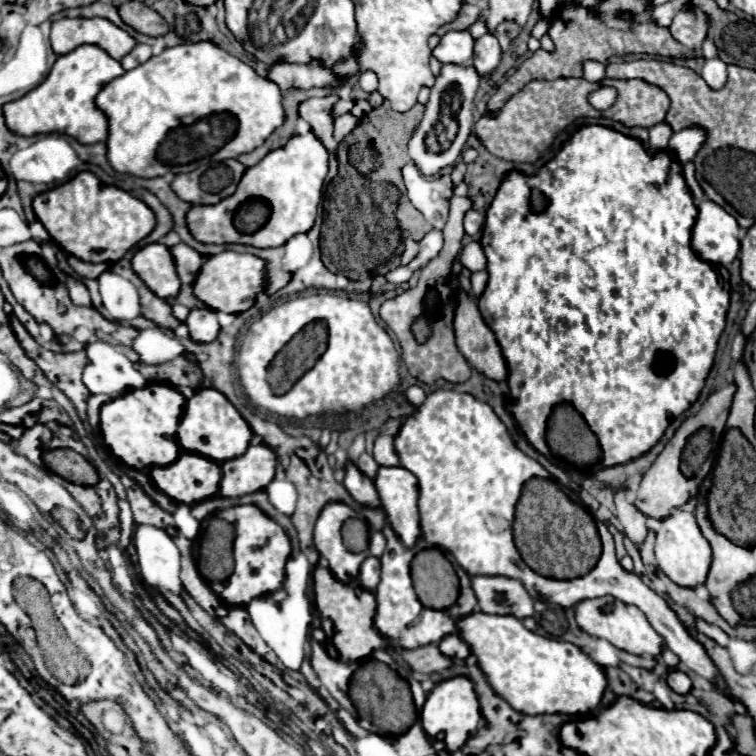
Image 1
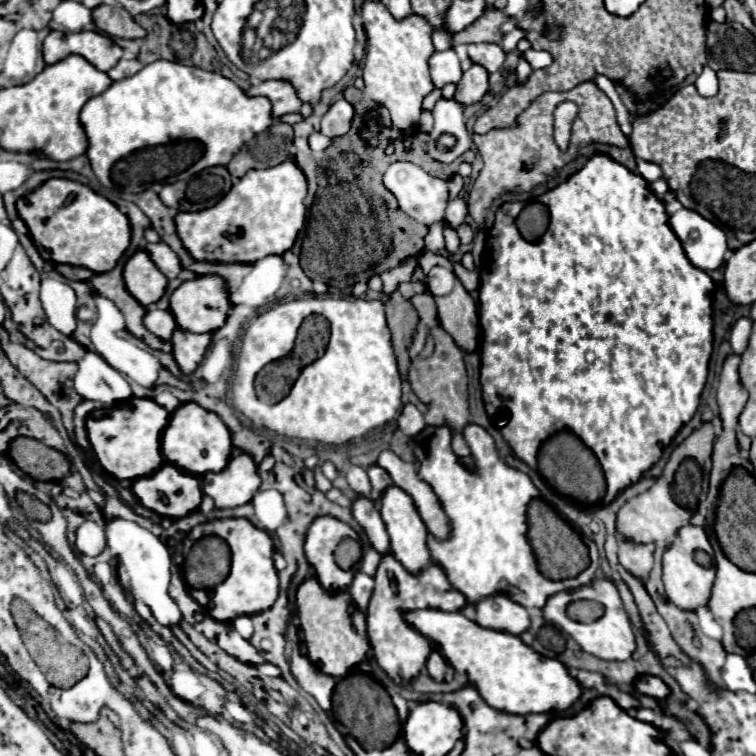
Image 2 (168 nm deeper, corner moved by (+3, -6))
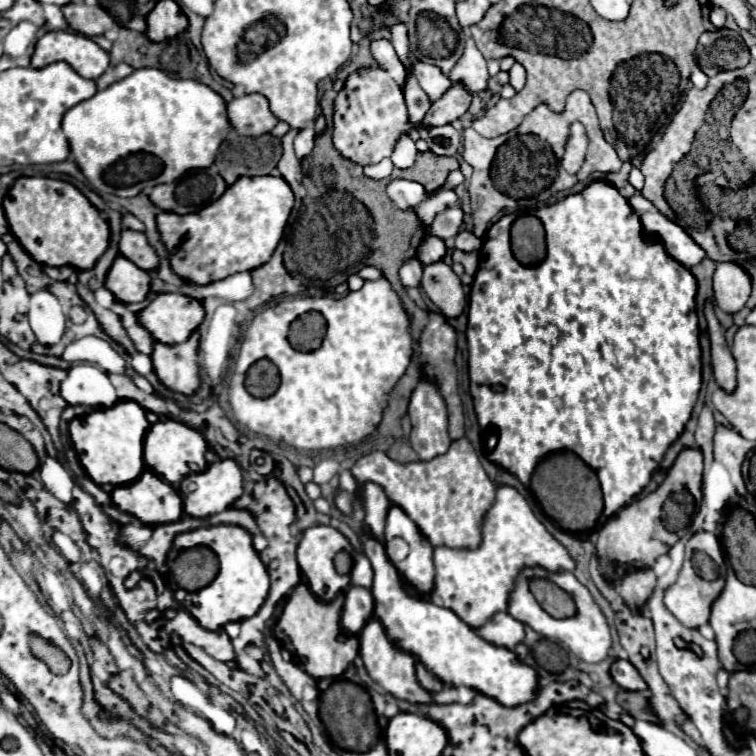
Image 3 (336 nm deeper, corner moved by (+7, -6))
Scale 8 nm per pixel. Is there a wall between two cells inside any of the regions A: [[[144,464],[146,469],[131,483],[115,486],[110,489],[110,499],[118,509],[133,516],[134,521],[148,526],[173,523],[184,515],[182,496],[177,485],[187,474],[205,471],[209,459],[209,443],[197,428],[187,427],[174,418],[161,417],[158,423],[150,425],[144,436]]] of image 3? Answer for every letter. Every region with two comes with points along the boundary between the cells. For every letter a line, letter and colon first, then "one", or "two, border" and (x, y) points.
A: two, border (146, 469), (151, 469), (175, 487)

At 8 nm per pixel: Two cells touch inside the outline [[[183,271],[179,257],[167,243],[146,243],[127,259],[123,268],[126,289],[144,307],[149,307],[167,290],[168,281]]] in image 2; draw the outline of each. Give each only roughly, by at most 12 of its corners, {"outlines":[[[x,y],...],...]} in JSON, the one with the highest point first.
{"outlines":[[[146,243],[151,262],[168,280],[183,271],[167,243]],[[144,248],[123,268],[126,289],[144,307],[167,290],[168,278]]]}

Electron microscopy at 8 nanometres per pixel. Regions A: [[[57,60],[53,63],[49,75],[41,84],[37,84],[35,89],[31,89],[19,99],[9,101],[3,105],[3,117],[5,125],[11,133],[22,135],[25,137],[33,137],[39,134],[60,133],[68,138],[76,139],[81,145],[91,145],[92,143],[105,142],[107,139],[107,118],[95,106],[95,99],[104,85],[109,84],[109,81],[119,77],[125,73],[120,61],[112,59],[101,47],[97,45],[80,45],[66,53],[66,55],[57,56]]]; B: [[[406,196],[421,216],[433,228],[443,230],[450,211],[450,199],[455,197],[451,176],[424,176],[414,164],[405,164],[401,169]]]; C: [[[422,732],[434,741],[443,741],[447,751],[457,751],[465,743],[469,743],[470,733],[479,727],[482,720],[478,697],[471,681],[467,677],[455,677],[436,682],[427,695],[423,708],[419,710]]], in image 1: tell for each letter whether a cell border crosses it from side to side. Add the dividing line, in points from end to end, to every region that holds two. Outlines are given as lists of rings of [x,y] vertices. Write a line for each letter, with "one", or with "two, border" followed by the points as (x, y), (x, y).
A: one
B: one
C: one

